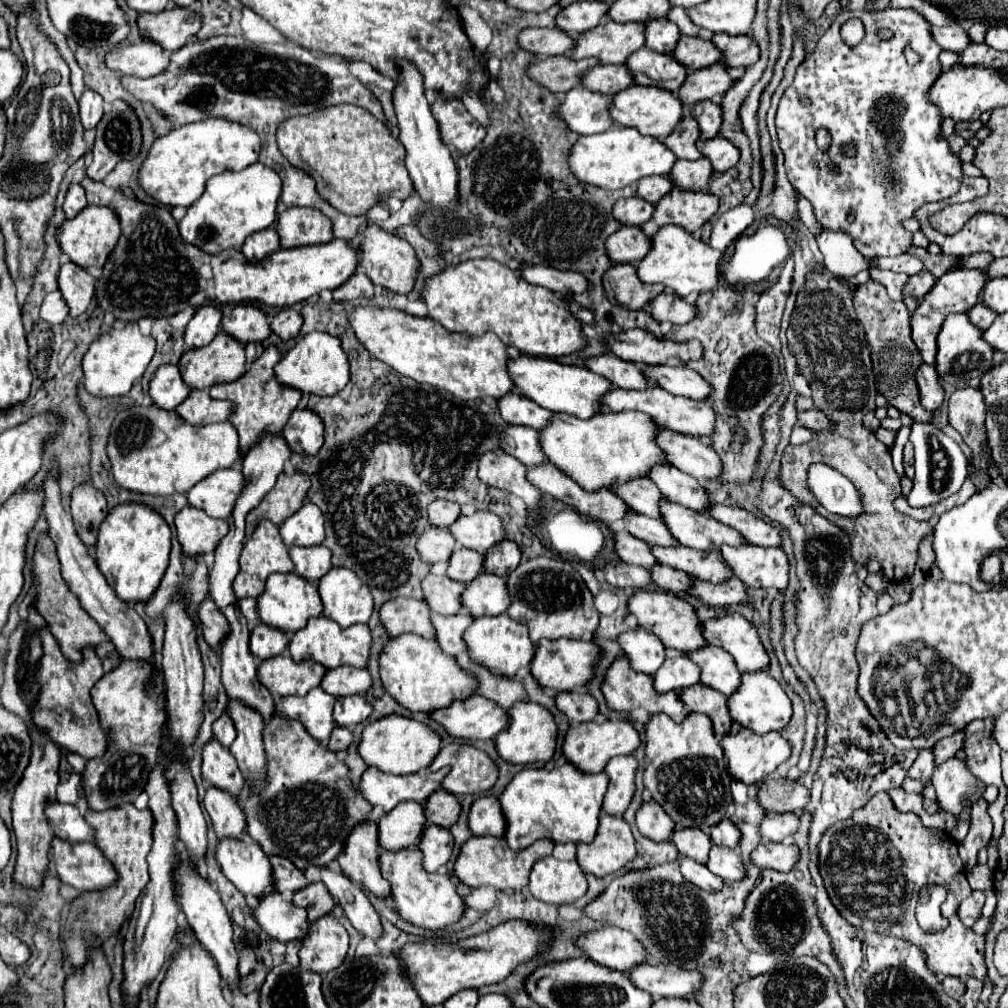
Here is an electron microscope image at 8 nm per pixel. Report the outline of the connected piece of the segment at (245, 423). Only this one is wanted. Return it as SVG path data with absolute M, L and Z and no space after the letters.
M267 346L265 352L251 364L251 368L235 382L225 382L225 384L215 384L211 388L211 398L217 400L231 400L235 404L235 412L231 414L231 424L237 428L239 432L239 446L241 452L247 452L257 440L259 436L267 430L267 432L281 432L281 428L285 426L285 422L289 420L291 412L299 406L301 402L301 394L297 390L287 390L285 386L279 386L279 382L275 382L275 374L273 368L275 364L281 360L281 352L277 346Z

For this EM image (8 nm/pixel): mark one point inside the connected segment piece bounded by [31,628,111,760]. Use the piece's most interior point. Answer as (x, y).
(64, 710)

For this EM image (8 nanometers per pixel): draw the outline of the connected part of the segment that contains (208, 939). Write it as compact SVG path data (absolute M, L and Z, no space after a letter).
M181 854L181 862L179 862L179 868L177 868L177 874L175 874L175 880L177 880L177 902L179 902L179 908L185 912L187 916L187 922L189 926L195 930L195 936L197 940L207 948L207 952L213 956L217 968L219 968L219 974L225 982L225 988L231 992L239 986L239 956L235 952L235 944L233 944L233 928L231 928L231 920L229 920L229 914L219 898L219 894L213 890L213 886L209 884L209 880L205 880L199 872L193 870L193 866L185 860L185 854Z

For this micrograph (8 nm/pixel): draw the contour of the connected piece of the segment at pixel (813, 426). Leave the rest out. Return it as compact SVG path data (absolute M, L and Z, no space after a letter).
M807 410L807 412L799 412L799 424L801 426L807 426L809 430L813 432L819 432L819 430L831 430L833 422L821 414L819 410Z

